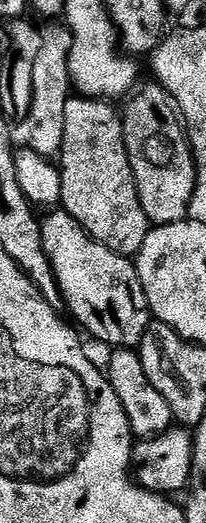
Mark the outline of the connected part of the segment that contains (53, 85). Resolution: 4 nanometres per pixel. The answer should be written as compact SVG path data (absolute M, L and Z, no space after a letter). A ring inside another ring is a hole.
M48 23L40 29L40 46L34 58L34 99L30 103L28 117L22 123L28 128L27 148L38 151L38 155L52 159L62 147L62 135L66 127L66 103L73 92L72 76L68 56L72 46L72 33L64 23ZM60 24L60 25L56 25Z

